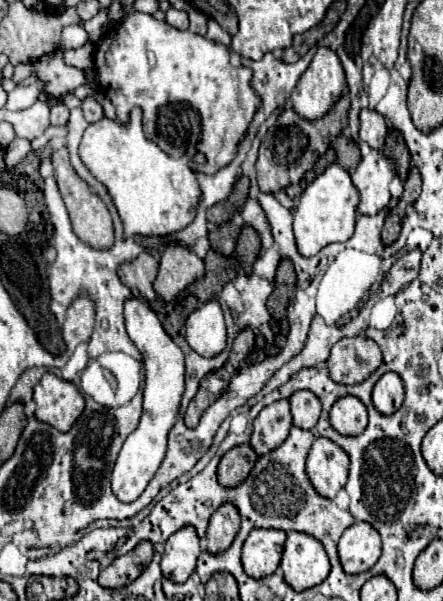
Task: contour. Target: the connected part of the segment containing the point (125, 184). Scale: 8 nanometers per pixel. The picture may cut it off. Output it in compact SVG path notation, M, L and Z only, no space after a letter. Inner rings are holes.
M140 108L130 114L128 126L102 118L90 124L82 136L78 156L90 174L102 182L124 224L124 236L168 236L184 230L196 216L200 186L190 158L170 158L142 132Z

